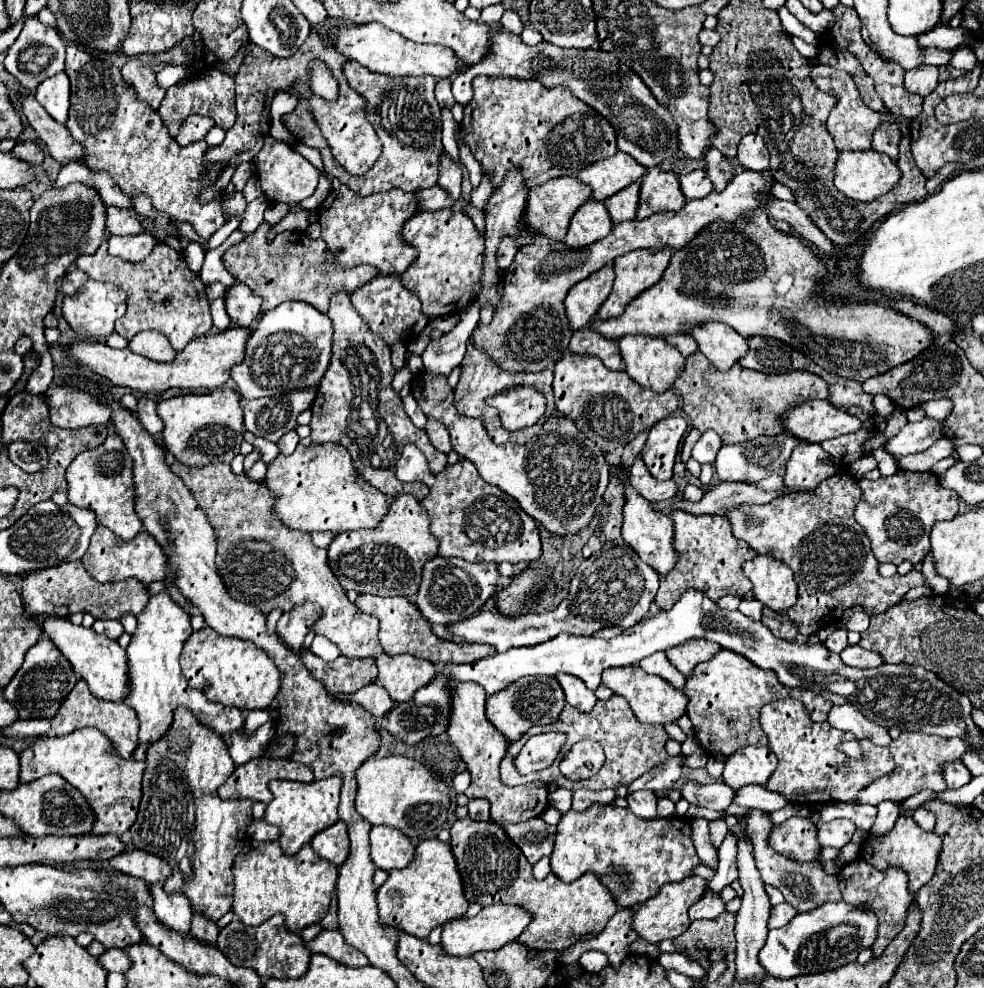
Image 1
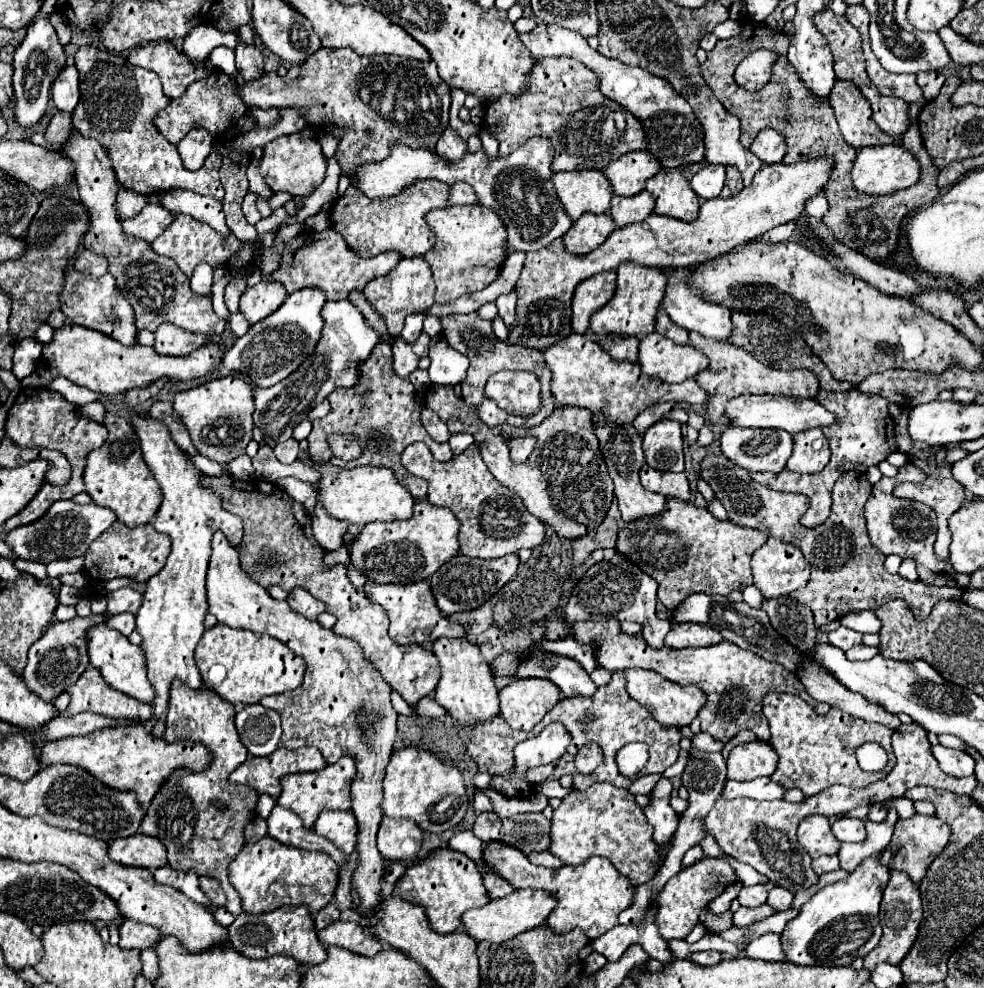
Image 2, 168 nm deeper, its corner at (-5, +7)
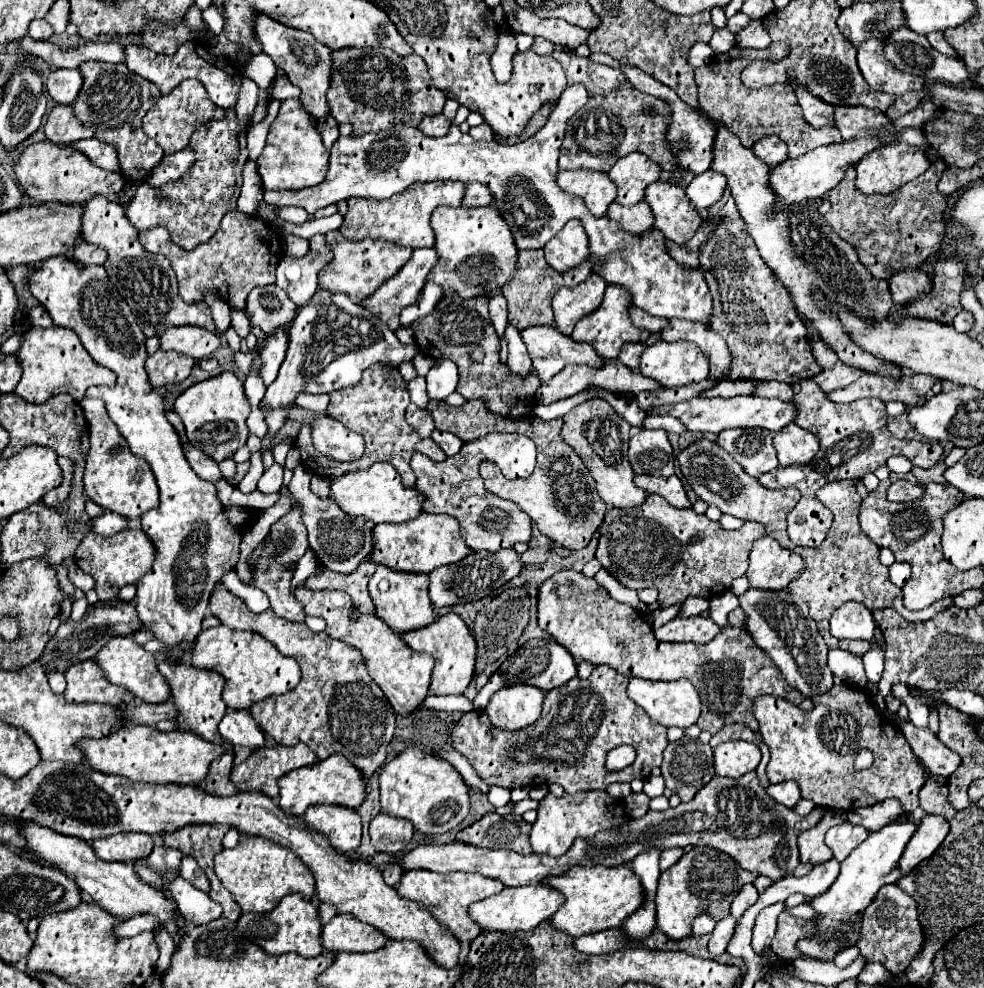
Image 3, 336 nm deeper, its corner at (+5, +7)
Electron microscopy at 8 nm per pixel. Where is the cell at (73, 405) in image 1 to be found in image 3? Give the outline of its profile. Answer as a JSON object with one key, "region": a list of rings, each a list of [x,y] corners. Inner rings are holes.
{"region":[[[157,350],[155,354],[151,354],[147,358],[145,368],[147,368],[147,376],[149,376],[151,386],[159,388],[163,384],[175,384],[175,382],[185,380],[189,376],[193,364],[195,364],[195,360],[185,354]]]}

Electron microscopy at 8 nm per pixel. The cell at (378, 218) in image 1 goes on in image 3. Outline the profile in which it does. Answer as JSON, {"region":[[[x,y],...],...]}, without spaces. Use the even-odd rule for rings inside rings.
{"region":[[[433,182],[433,184],[413,184],[405,192],[393,196],[393,200],[357,200],[349,198],[347,200],[347,214],[343,216],[343,224],[339,232],[347,240],[385,240],[391,244],[407,246],[407,248],[431,248],[435,242],[433,230],[429,226],[431,212],[437,206],[459,206],[461,198],[465,194],[465,184],[461,182]],[[419,240],[431,240],[431,242],[419,242]]]}

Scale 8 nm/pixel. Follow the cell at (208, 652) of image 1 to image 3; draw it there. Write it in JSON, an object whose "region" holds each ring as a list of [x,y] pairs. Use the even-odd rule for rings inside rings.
{"region":[[[215,626],[199,632],[191,652],[191,666],[213,670],[225,678],[223,700],[233,710],[249,710],[251,704],[259,702],[261,698],[285,694],[293,690],[301,678],[297,660],[283,656],[273,644],[255,632],[229,630],[227,626]]]}

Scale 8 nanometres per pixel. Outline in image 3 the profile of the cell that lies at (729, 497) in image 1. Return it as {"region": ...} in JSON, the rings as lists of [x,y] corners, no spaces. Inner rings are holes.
{"region":[[[813,380],[797,382],[793,384],[793,388],[795,388],[793,404],[799,408],[799,416],[795,422],[809,432],[819,432],[821,450],[807,466],[775,468],[771,472],[761,474],[757,480],[771,490],[797,488],[801,492],[799,511],[791,511],[787,515],[787,533],[793,540],[793,544],[797,546],[819,546],[821,540],[825,540],[827,530],[831,528],[833,514],[815,498],[815,492],[827,482],[843,480],[843,478],[863,478],[867,472],[877,470],[887,462],[889,456],[895,456],[895,454],[909,458],[913,466],[919,466],[919,468],[933,466],[943,454],[941,444],[921,442],[921,440],[913,440],[905,444],[893,438],[891,432],[887,430],[885,404],[877,398],[863,398],[849,404],[837,404],[837,402],[831,402],[827,394]]]}

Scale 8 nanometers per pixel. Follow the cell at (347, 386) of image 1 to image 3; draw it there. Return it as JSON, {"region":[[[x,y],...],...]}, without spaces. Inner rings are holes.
{"region":[[[377,362],[363,372],[363,378],[357,386],[345,388],[345,390],[335,390],[329,396],[331,396],[331,402],[327,408],[327,416],[331,416],[333,420],[339,420],[343,426],[361,434],[365,438],[365,454],[355,462],[331,462],[313,448],[311,424],[303,424],[299,434],[297,434],[295,446],[301,452],[301,464],[305,468],[309,468],[309,472],[333,478],[333,476],[341,476],[341,474],[351,472],[351,470],[369,468],[375,462],[391,462],[393,468],[399,472],[403,484],[407,488],[413,488],[415,476],[409,468],[409,458],[415,450],[423,452],[425,456],[429,456],[431,460],[437,460],[437,462],[447,458],[445,452],[433,440],[419,438],[417,432],[413,432],[413,428],[409,428],[409,424],[405,422],[405,408],[409,406],[409,388],[407,388],[407,382],[401,378],[397,368],[391,368],[387,364]],[[327,462],[331,462],[331,464],[327,464]]]}

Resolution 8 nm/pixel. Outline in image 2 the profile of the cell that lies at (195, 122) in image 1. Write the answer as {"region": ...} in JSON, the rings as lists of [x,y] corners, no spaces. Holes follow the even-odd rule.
{"region":[[[193,128],[179,144],[179,156],[183,160],[183,166],[189,170],[199,170],[207,156],[211,154],[213,136],[203,128]]]}

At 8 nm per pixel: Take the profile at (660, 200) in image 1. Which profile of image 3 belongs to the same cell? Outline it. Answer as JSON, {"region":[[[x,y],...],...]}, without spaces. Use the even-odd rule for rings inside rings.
{"region":[[[653,182],[645,190],[645,202],[651,206],[655,216],[655,228],[677,244],[687,242],[701,224],[697,208],[689,202],[683,188],[671,182]]]}

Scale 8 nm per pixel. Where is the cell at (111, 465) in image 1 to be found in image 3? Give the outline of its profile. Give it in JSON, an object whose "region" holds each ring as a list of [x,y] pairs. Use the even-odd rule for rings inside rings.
{"region":[[[87,398],[87,400],[81,400],[79,404],[85,412],[89,432],[91,432],[91,448],[87,454],[87,466],[83,476],[85,494],[101,508],[117,512],[127,520],[141,518],[147,510],[159,504],[159,488],[155,484],[155,476],[151,468],[145,466],[141,458],[133,456],[133,452],[127,446],[127,440],[117,430],[117,426],[109,420],[101,400]]]}

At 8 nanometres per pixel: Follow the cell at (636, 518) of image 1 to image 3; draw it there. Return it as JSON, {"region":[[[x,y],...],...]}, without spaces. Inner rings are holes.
{"region":[[[601,398],[585,400],[563,416],[563,440],[575,448],[591,476],[597,482],[597,492],[611,508],[633,508],[641,506],[647,498],[647,492],[633,484],[633,470],[627,460],[627,448],[631,438],[631,424],[615,414],[609,402]]]}

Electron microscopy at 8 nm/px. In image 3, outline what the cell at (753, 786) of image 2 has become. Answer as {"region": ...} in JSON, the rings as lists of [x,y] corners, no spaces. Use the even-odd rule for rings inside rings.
{"region":[[[779,782],[779,784],[769,784],[767,786],[767,794],[779,802],[779,804],[785,804],[787,808],[793,808],[793,804],[799,802],[801,798],[801,792],[797,788],[795,782]]]}

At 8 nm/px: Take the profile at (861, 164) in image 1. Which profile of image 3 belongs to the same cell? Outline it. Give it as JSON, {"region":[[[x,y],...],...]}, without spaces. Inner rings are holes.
{"region":[[[905,142],[887,144],[887,146],[881,146],[881,148],[875,148],[873,152],[863,156],[855,164],[855,170],[857,170],[855,186],[863,194],[889,194],[889,192],[899,190],[903,184],[915,180],[917,176],[921,176],[927,168],[929,168],[929,160],[921,150],[917,150],[917,148],[913,148]]]}

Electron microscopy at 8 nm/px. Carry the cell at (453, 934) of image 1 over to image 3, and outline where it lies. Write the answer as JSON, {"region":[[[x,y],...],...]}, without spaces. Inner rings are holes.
{"region":[[[533,884],[533,886],[519,886],[519,888],[503,888],[501,894],[495,894],[491,898],[485,898],[481,902],[473,902],[469,906],[469,916],[473,922],[481,926],[483,932],[515,932],[515,930],[533,930],[543,920],[549,920],[557,908],[565,902],[565,898],[545,886],[545,884]]]}

